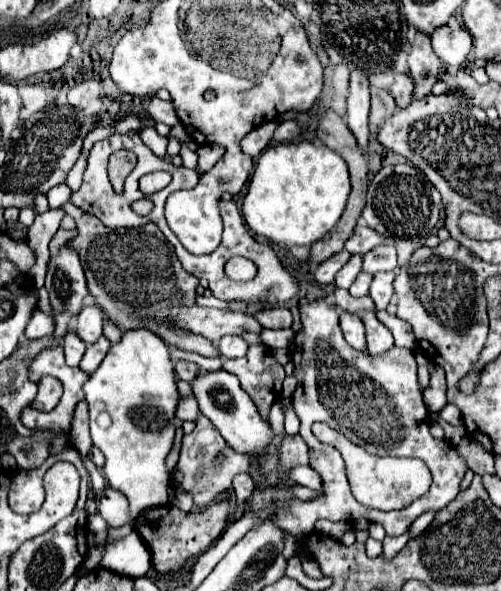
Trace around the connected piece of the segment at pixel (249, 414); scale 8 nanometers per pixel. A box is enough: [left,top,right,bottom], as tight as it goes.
[192,369,274,467]

